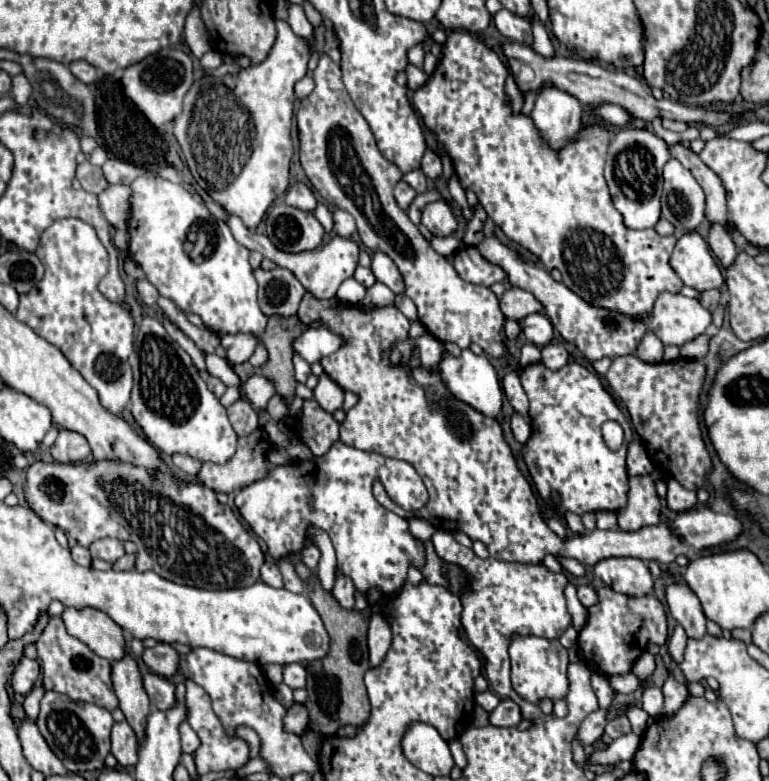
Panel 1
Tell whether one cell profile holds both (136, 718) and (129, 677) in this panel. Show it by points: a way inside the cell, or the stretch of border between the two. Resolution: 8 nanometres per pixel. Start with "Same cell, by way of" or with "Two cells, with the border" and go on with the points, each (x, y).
Same cell, by way of (136, 697)

